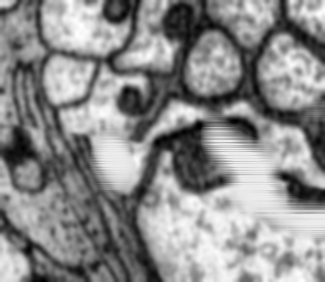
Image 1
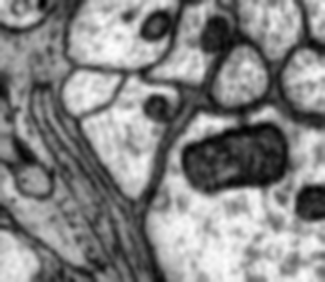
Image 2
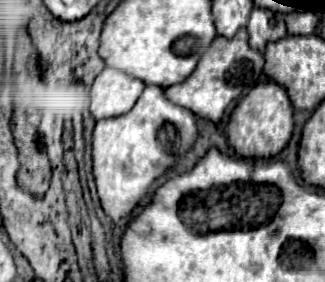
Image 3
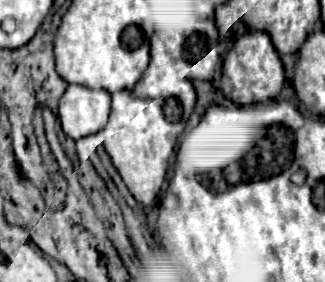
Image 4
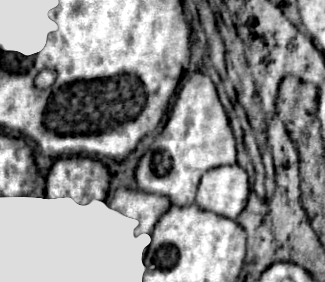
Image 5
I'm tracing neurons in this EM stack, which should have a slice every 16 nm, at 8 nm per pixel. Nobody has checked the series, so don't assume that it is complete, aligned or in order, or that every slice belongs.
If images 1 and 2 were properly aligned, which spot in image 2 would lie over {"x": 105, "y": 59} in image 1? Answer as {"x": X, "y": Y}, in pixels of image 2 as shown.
{"x": 135, "y": 71}

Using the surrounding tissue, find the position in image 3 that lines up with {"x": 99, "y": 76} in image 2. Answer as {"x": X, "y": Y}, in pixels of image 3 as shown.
{"x": 123, "y": 80}

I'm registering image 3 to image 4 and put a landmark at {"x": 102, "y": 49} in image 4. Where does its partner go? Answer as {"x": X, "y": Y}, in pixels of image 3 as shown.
{"x": 150, "y": 46}

